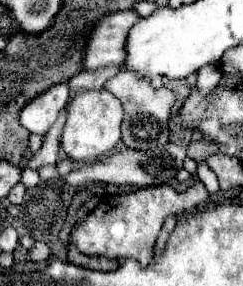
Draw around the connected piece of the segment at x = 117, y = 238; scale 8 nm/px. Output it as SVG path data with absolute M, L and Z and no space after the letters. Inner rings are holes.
M195 181L187 191L175 191L171 185L153 185L125 195L107 195L89 217L75 229L73 241L85 255L103 255L109 259L137 259L143 267L151 263L153 245L169 215L189 211L201 201L207 201L209 193L201 181Z

